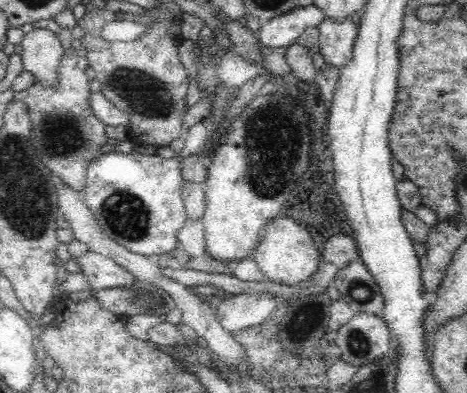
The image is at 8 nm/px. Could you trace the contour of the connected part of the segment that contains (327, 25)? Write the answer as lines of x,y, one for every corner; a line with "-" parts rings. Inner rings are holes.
324,18
318,25
319,53
324,62
336,67
342,73
347,63
354,57
355,37
358,26
351,18
343,22
334,22

